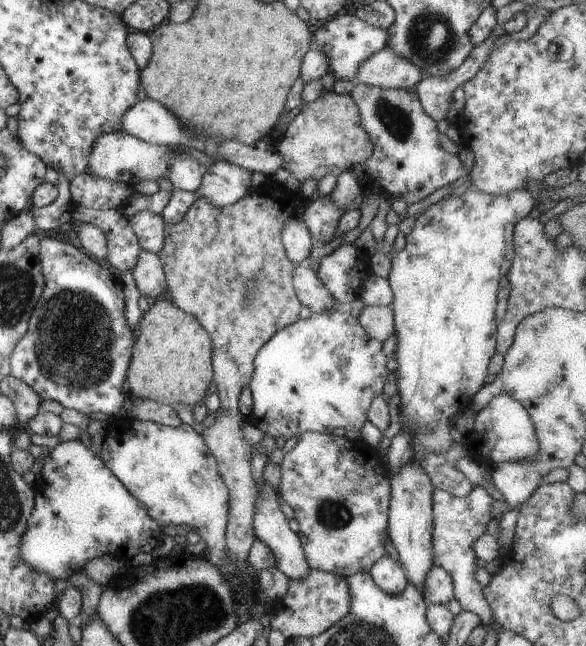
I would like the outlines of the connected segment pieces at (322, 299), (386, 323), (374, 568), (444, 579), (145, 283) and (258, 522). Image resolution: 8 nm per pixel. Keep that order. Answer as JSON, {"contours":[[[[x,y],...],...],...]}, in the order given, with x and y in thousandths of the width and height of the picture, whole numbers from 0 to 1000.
{"contours":[[[[524,407],[500,409],[498,440],[507,464],[526,477],[531,486],[570,481],[572,461],[558,452],[548,432]]],[[[619,474],[609,491],[630,523],[654,529],[672,517],[667,474]]],[[[664,859],[650,861],[631,876],[628,887],[647,913],[657,920],[681,920],[696,904],[689,884]]],[[[735,875],[722,898],[720,926],[730,937],[761,937],[773,927],[770,893],[751,876]]],[[[237,387],[234,406],[222,418],[234,449],[241,457],[268,460],[285,452],[278,412],[266,392]]],[[[456,746],[445,749],[445,755],[439,757],[435,774],[432,774],[432,805],[428,805],[432,814],[428,817],[432,817],[433,833],[445,836],[462,851],[473,882],[495,898],[510,898],[510,895],[520,895],[520,889],[527,885],[527,876],[520,870],[510,830],[495,820],[490,802],[476,786],[476,780],[480,780],[476,769],[474,760],[462,749],[456,749]]]]}

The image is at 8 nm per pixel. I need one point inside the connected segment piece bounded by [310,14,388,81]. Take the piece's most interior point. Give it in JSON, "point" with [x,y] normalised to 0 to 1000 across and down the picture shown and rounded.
{"point":[592,62]}

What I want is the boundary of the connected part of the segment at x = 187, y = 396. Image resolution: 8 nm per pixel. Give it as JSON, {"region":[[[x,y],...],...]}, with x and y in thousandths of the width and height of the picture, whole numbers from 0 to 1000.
{"region":[[[266,464],[244,481],[234,505],[227,533],[227,548],[220,557],[213,587],[218,615],[229,619],[254,618],[276,627],[317,625],[329,630],[343,624],[352,611],[353,598],[360,591],[363,573],[360,567],[362,533],[358,520],[324,485],[305,480],[292,466]]]}

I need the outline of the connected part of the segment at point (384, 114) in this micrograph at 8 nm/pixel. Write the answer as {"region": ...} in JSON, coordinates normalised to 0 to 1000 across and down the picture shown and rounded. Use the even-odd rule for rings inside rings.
{"region":[[[604,128],[602,135],[604,132],[606,136],[596,146],[613,170],[613,192],[635,223],[633,241],[623,251],[597,260],[618,297],[642,294],[660,300],[664,310],[684,307],[696,317],[799,269],[802,263],[787,254],[780,240],[768,240],[753,229],[744,189],[725,176],[708,139],[654,138],[647,133],[626,133],[623,128]]]}

